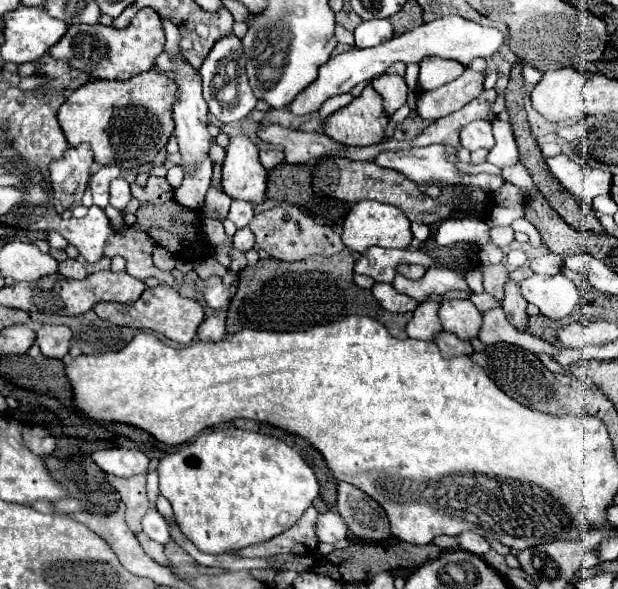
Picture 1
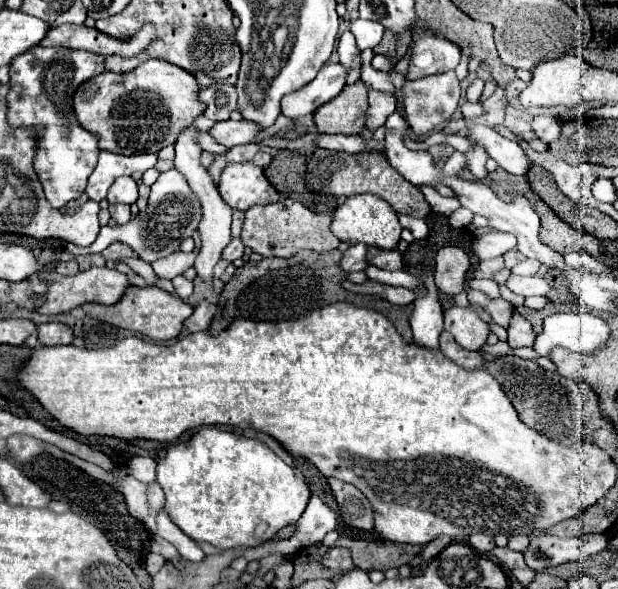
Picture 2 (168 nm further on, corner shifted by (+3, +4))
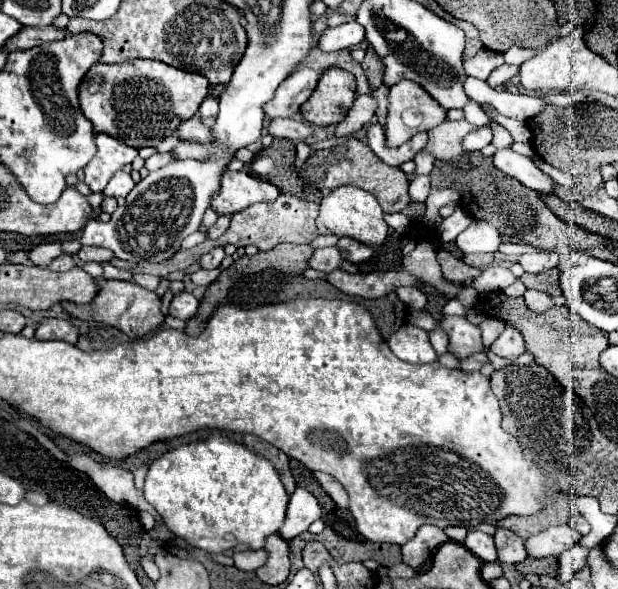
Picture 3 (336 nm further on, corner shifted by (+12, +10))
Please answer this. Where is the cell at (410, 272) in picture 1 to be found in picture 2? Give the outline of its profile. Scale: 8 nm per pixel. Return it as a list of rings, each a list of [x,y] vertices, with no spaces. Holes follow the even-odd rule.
[[[369,247],[367,259],[369,259],[371,265],[375,265],[379,269],[387,269],[387,271],[393,271],[393,269],[401,269],[403,267],[401,253],[395,251],[395,249],[385,251],[385,249],[379,249],[379,247]]]

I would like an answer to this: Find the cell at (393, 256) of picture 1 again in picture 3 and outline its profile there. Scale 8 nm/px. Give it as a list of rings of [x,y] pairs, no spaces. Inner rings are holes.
[[[326,247],[326,249],[316,249],[316,253],[312,255],[310,259],[310,267],[316,269],[316,271],[326,271],[326,273],[332,273],[332,269],[340,269],[342,265],[342,257],[340,257],[340,251],[336,247]]]

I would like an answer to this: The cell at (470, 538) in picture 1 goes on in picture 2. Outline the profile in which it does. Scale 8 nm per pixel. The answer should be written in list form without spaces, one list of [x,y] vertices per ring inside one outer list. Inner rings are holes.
[[[477,533],[477,535],[471,535],[471,537],[469,537],[469,545],[471,545],[473,549],[481,551],[481,553],[489,553],[489,551],[493,551],[495,541],[493,541],[493,537],[491,537],[491,535]]]

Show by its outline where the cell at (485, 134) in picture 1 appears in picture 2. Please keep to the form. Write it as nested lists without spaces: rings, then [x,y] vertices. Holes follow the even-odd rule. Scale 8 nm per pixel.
[[[473,125],[471,135],[475,141],[479,141],[487,149],[489,157],[493,157],[501,169],[505,169],[507,173],[517,175],[517,177],[527,177],[531,159],[527,157],[527,153],[523,151],[523,147],[519,143],[515,143],[515,141],[499,135],[495,129],[489,129],[483,125]]]

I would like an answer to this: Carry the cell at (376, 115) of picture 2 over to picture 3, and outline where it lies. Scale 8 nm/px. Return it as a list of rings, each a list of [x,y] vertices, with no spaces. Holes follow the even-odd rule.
[[[358,95],[354,99],[354,105],[348,111],[346,119],[336,125],[336,137],[348,137],[348,135],[356,133],[358,129],[362,129],[374,117],[376,107],[378,107],[378,103],[376,103],[374,95]]]

